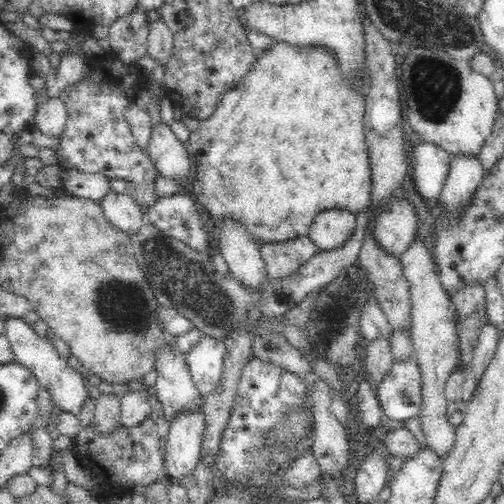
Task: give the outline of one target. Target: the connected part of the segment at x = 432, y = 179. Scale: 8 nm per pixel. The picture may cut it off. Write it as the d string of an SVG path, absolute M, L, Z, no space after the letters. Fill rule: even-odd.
M421 141L409 148L411 174L421 198L437 199L449 173L451 155L437 144Z

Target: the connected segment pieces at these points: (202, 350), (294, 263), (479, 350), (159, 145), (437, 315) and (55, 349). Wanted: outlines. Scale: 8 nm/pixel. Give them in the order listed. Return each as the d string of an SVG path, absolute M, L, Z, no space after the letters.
M201 335L200 342L186 353L188 370L201 396L208 396L214 389L219 388L224 353L223 340L204 335Z
M308 235L296 237L292 240L282 242L270 242L270 244L259 244L260 255L262 256L262 263L264 263L264 269L266 269L266 282L262 284L261 288L264 288L271 280L281 279L282 277L292 274L294 270L298 270L304 262L310 260L312 256L315 256L319 251L316 245L310 241Z
M486 322L478 332L477 343L470 364L463 370L465 378L463 384L463 400L468 402L474 394L476 384L480 382L483 372L486 370L492 358L494 358L499 338L500 329L490 322Z
M166 124L153 126L146 153L156 167L158 176L171 179L176 184L176 192L183 192L184 185L190 183L190 162L193 160L183 142L178 141L174 132Z
M416 232L412 244L399 257L404 276L408 279L411 302L412 356L421 368L421 411L417 418L425 434L427 445L446 459L454 447L454 426L446 419L445 386L452 371L458 369L458 322L451 299L442 289L431 252L424 244L424 238Z
M6 316L2 318L4 323L4 332L12 353L14 361L30 369L30 372L37 378L40 386L43 386L51 396L55 406L59 406L61 411L71 412L78 415L80 406L84 400L89 398L88 391L84 385L84 377L67 363L67 353L56 342L49 337L43 338L22 319L16 316Z

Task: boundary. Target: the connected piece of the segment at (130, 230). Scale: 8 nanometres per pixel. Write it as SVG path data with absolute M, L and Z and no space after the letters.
M110 191L100 202L105 217L116 227L132 236L146 222L141 206L128 192Z

